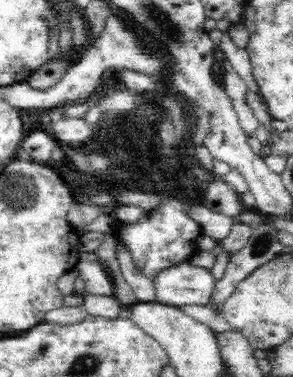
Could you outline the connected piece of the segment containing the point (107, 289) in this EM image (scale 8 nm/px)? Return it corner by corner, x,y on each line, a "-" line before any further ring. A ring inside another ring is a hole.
81,253
76,267
85,283
85,294
114,297
113,280
95,253

